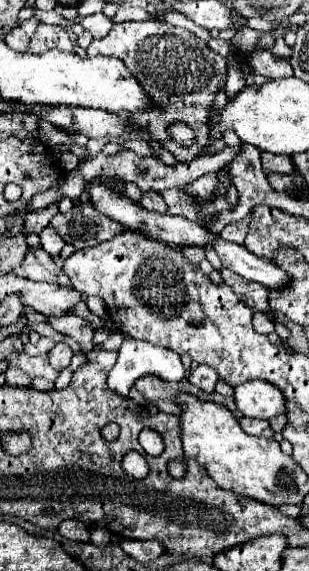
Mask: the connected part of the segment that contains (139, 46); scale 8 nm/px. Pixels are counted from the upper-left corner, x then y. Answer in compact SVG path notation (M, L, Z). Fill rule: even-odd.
M156 19L114 25L106 37L90 43L88 55L120 59L128 67L128 71L138 79L146 97L164 111L162 115L134 113L128 115L128 123L146 129L152 135L152 139L162 145L162 149L176 157L178 163L188 163L200 157L202 149L208 145L208 109L212 107L216 93L226 85L226 57L212 53L212 49L194 33ZM174 121L186 121L194 129L196 139L192 147L184 149L170 141L170 137L166 135L166 127Z

